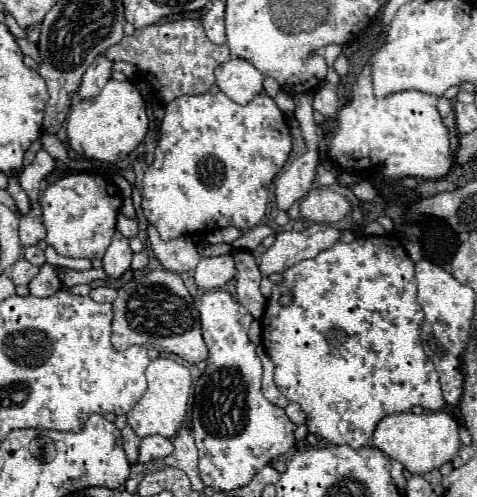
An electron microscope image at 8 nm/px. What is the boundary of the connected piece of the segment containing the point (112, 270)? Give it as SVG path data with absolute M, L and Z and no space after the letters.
M117 230L117 232L113 234L111 246L107 248L107 252L105 252L105 256L103 256L103 270L105 270L105 274L107 274L111 280L119 278L125 270L129 270L131 258L133 258L133 252L131 252L129 240Z

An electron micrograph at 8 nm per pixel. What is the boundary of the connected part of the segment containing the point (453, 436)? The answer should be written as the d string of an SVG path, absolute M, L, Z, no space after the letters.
M447 412L389 414L377 424L373 432L373 446L383 450L389 458L401 462L403 468L409 470L411 474L425 474L453 460L461 446L457 426L459 426L457 418Z

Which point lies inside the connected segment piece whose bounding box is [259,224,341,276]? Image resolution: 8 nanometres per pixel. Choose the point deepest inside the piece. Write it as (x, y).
(290, 247)

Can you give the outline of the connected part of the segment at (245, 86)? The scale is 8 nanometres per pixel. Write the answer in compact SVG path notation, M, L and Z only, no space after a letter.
M231 58L227 64L215 68L219 90L237 104L251 102L263 92L263 74L247 60Z

